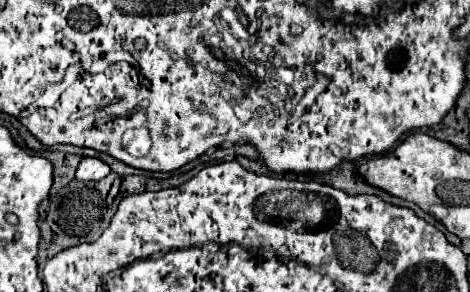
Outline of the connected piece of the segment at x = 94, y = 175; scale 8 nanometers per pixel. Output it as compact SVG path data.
M84 158L78 164L76 170L76 180L102 180L110 174L110 166L98 158Z

